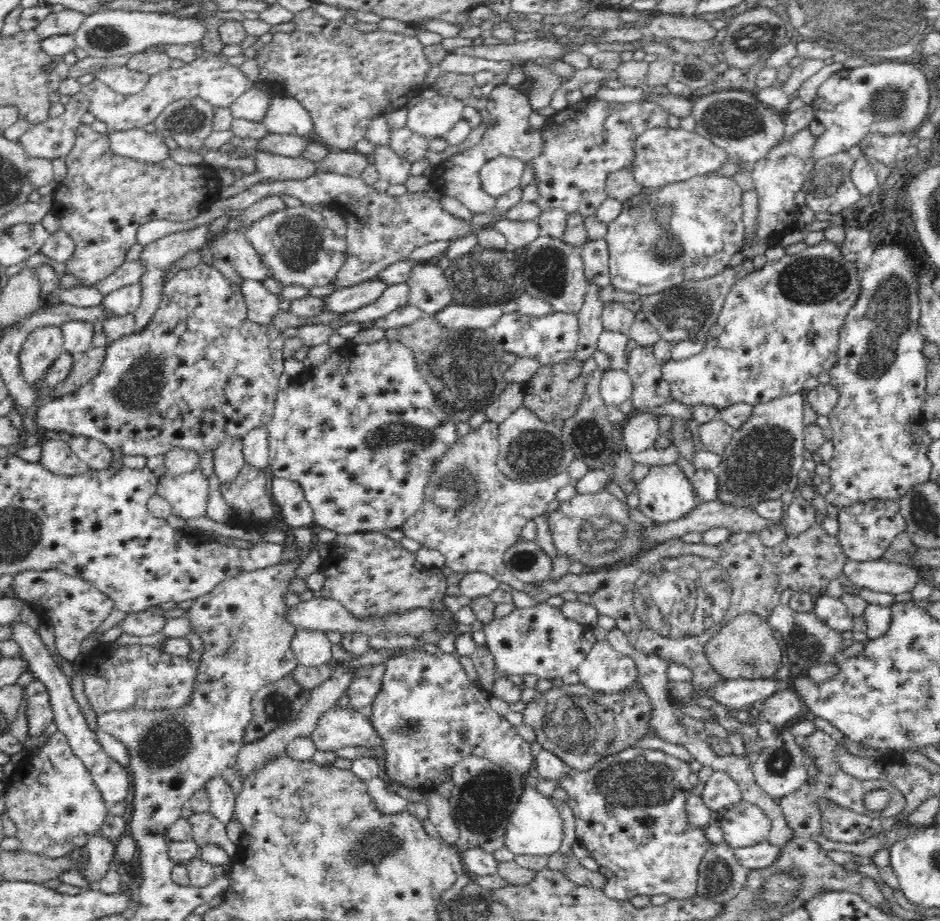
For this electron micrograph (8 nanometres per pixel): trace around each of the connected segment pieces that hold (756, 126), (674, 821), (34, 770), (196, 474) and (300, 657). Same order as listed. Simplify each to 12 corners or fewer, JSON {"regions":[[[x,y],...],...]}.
{"regions":[[[754,93],[692,97],[696,133],[754,164],[784,120]],[[629,747],[571,769],[577,840],[630,901],[698,892],[686,760]],[[66,736],[13,766],[3,813],[56,859],[109,811]],[[155,471],[156,494],[183,520],[206,516],[208,478]],[[302,628],[291,642],[297,664],[335,664],[326,633]]]}

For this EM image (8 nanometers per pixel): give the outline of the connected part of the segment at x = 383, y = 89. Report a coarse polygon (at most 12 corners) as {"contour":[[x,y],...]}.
{"contour":[[296,12],[259,80],[330,151],[423,90],[416,36]]}

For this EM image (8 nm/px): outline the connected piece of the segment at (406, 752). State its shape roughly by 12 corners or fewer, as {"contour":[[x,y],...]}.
{"contour":[[457,651],[384,662],[387,781],[424,794],[468,756],[521,777],[531,744]]}

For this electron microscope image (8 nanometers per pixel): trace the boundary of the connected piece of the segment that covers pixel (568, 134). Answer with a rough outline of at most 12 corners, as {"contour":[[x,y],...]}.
{"contour":[[584,98],[549,116],[534,172],[543,211],[595,215],[635,140],[668,127],[652,100]]}

